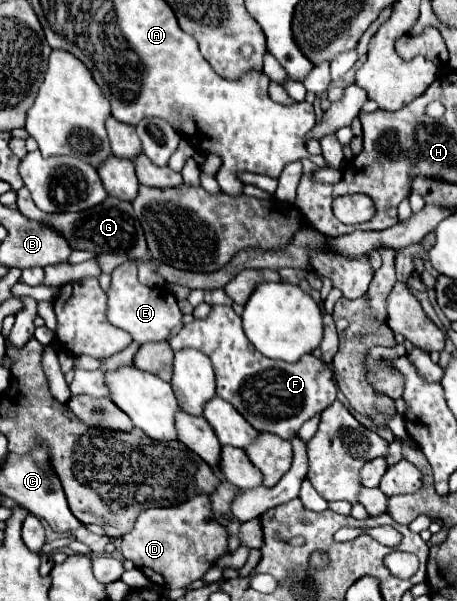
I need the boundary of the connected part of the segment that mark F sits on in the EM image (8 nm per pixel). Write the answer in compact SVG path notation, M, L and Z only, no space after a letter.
M214 305L208 317L194 319L190 325L184 325L174 337L170 337L168 343L174 351L182 347L196 347L206 353L214 365L216 395L232 403L236 411L258 431L292 439L304 421L336 401L336 381L332 371L326 369L320 359L304 355L296 363L286 363L264 357L248 341L242 331L242 319L228 305Z

